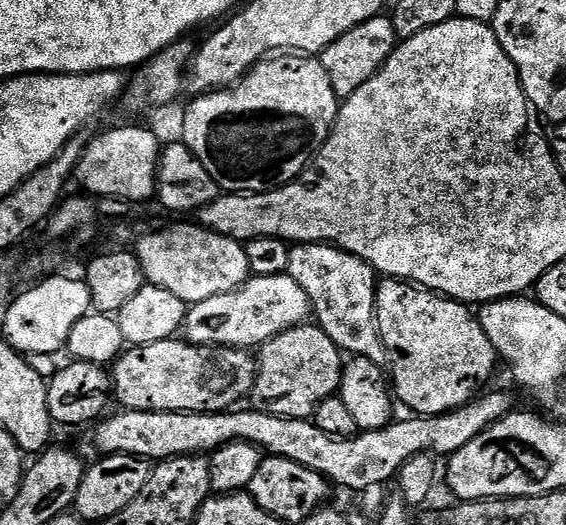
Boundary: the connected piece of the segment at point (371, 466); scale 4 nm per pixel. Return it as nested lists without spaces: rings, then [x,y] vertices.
[[[487,394],[474,398],[466,406],[449,414],[409,416],[406,422],[393,420],[381,430],[359,432],[354,438],[332,438],[312,420],[280,418],[252,408],[219,414],[172,414],[122,409],[121,414],[110,413],[92,427],[93,446],[101,456],[126,454],[156,464],[168,458],[209,456],[229,442],[250,442],[266,455],[286,458],[295,464],[303,464],[303,468],[311,468],[311,472],[319,472],[334,487],[346,486],[349,490],[362,492],[371,485],[385,486],[392,483],[403,464],[415,456],[448,456],[459,452],[488,426],[514,413],[511,395]]]

